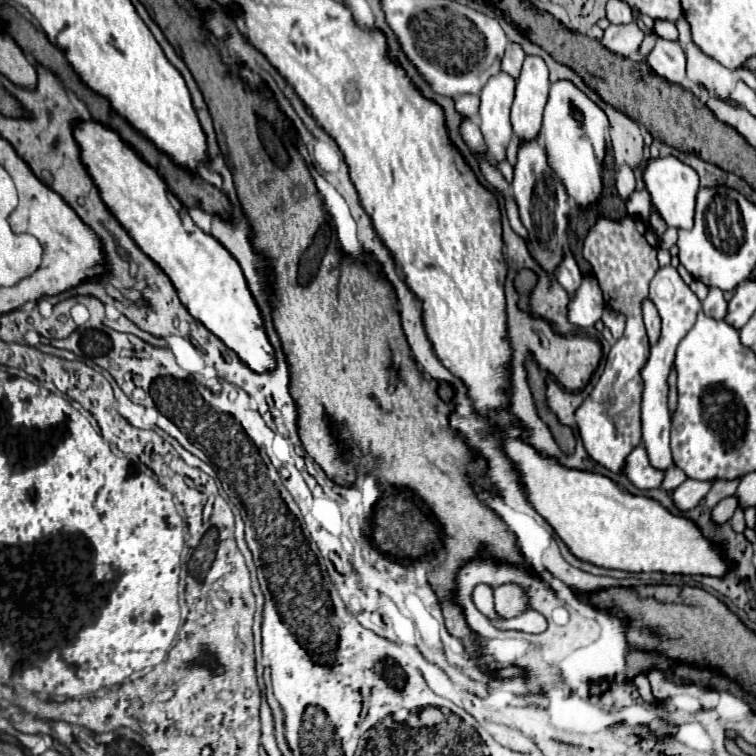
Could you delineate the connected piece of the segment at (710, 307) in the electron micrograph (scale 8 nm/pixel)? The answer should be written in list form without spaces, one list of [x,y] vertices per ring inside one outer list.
[[[710,287],[708,298],[702,302],[702,306],[706,316],[712,316],[712,318],[726,318],[728,314],[728,302],[724,300],[723,291],[715,287]]]

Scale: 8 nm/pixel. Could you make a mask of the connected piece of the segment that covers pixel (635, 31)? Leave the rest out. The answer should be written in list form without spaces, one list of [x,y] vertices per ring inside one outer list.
[[[632,20],[630,24],[610,24],[604,30],[602,44],[614,54],[626,56],[634,62],[642,62],[640,56],[642,40],[644,40],[644,32],[638,28],[636,20]]]

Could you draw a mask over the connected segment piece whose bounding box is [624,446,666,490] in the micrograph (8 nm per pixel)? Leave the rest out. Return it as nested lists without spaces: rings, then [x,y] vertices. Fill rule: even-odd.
[[[638,446],[632,450],[632,454],[626,460],[626,468],[624,474],[630,478],[630,482],[640,488],[640,490],[650,490],[650,488],[658,488],[664,480],[666,470],[658,470],[654,466],[650,466],[648,454],[644,446]]]

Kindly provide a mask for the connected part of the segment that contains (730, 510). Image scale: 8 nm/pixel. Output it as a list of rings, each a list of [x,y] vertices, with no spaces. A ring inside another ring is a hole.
[[[728,496],[728,498],[724,498],[724,500],[720,500],[716,504],[716,508],[712,510],[712,518],[718,524],[722,524],[722,522],[726,522],[726,520],[732,518],[732,514],[734,514],[736,508],[738,508],[738,498],[736,496]]]

